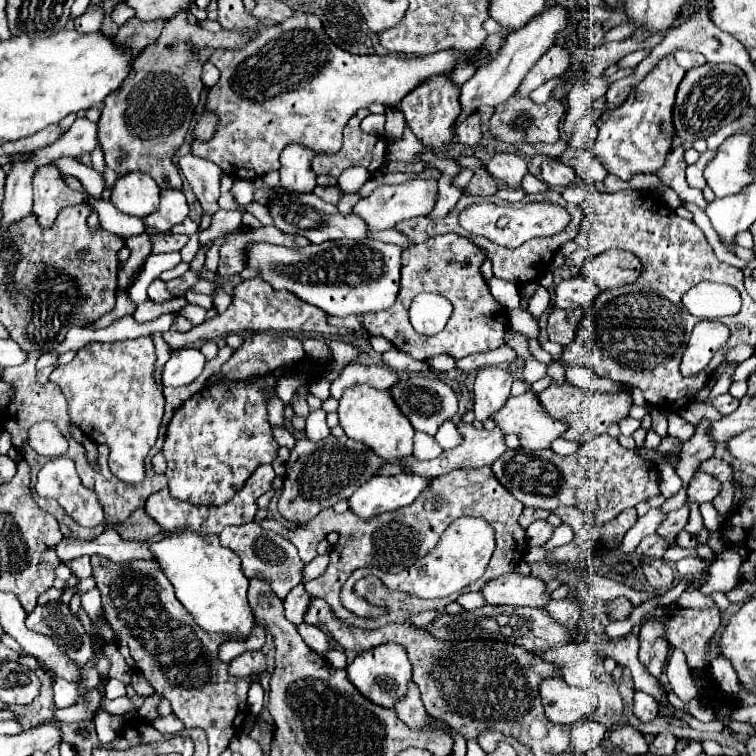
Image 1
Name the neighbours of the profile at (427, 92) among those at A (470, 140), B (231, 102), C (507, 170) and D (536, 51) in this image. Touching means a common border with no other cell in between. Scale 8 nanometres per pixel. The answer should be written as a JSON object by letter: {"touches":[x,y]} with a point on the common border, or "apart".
{"A":{"touches":[454,132]},"B":{"touches":[419,84]},"C":"apart","D":{"touches":[459,104]}}

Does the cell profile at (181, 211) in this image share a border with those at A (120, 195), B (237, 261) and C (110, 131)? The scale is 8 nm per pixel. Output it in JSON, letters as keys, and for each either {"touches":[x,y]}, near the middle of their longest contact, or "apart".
{"A":{"touches":[157,207]},"B":"apart","C":{"touches":[172,188]}}

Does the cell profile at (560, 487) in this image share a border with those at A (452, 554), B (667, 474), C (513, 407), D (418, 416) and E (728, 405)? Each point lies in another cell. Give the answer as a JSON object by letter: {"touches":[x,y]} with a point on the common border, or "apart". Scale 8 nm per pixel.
{"A":"apart","B":{"touches":[658,479]},"C":{"touches":[534,448]},"D":"apart","E":"apart"}

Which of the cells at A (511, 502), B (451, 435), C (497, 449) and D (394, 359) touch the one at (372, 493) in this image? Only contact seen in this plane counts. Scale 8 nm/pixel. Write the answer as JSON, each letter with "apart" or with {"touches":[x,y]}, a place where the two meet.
{"A":{"touches":[390,510]},"B":"apart","C":{"touches":[418,474]},"D":"apart"}

